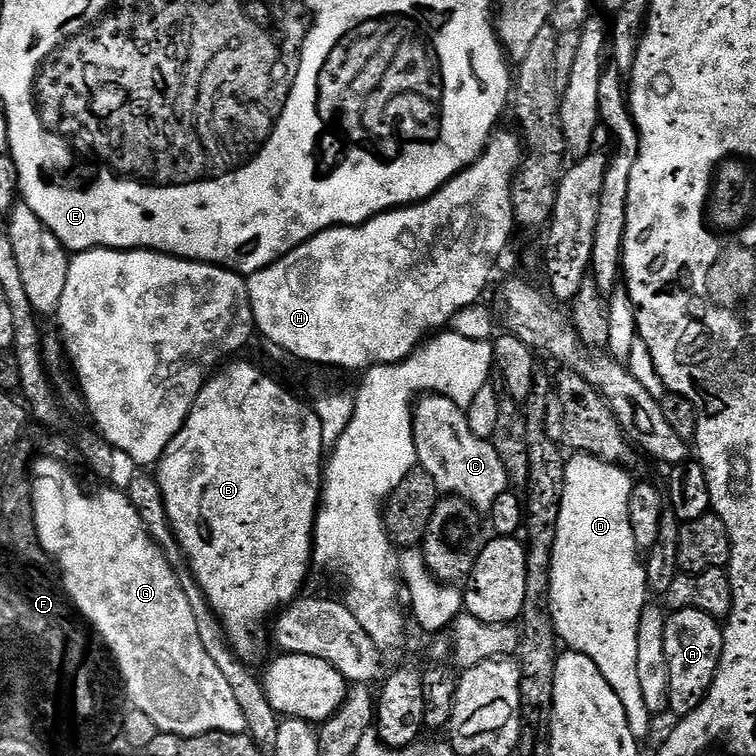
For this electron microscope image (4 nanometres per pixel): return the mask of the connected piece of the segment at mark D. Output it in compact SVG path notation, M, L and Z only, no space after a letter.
M577 453L573 457L566 462L562 509L559 510L550 570L551 612L556 634L565 647L584 653L594 661L622 702L631 734L636 740L644 742L650 734L653 719L644 701L637 675L638 626L641 614L648 605L650 591L646 567L640 560L638 562L640 549L634 540L633 526L629 520L629 500L635 483L621 465L606 463L584 453Z

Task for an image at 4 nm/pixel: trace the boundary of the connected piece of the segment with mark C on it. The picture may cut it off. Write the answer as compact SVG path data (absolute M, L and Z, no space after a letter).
M429 393L413 405L412 429L419 467L434 479L437 491L457 496L481 512L492 508L499 494L509 491L511 480L498 452L489 440L478 438L472 430L465 409L452 399Z

